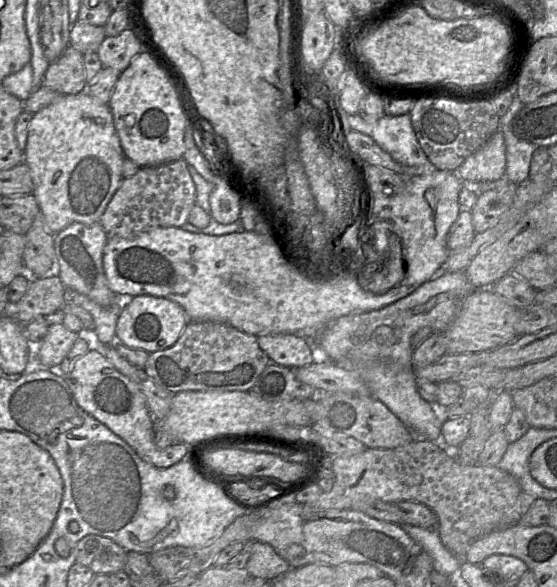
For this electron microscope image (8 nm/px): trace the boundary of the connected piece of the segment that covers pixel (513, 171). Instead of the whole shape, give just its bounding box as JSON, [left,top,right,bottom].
[499,94,538,184]

